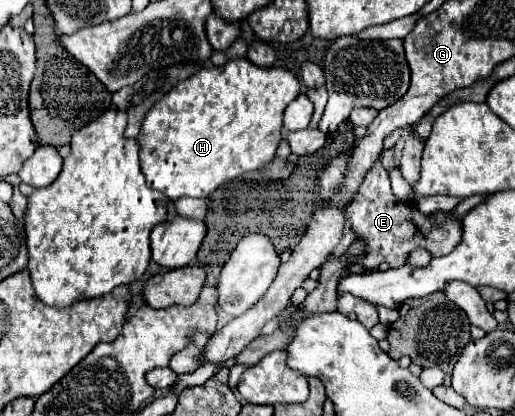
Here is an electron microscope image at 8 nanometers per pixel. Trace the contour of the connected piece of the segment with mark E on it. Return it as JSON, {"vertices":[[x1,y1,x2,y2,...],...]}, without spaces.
{"vertices":[[382,154,374,162,374,166,366,172,360,188,344,206,342,214,350,222,356,240,364,242,364,252,360,256,350,256,350,260,368,270,378,268,382,262,388,262,392,266,404,264,408,254,418,248,424,248,434,256,450,254,462,240,462,222,456,220,454,216,450,216,444,224,438,224,434,220,434,214,422,214,408,202,398,200,392,194,388,172,382,166]]}

